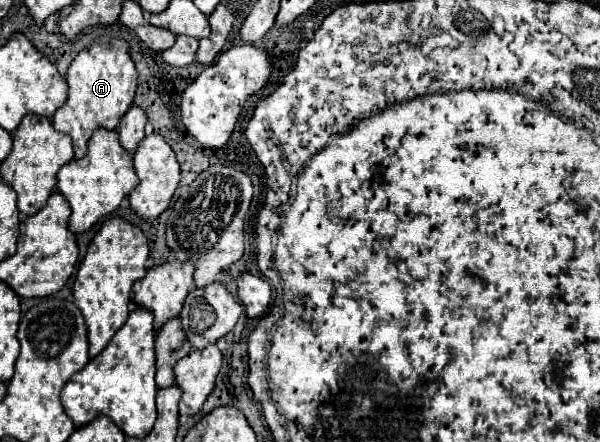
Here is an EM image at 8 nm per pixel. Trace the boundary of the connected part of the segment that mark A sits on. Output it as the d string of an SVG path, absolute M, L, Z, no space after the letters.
M118 42L112 44L110 48L102 48L100 44L94 44L72 60L68 74L68 100L66 104L54 114L52 126L58 132L64 132L72 138L74 144L74 160L80 160L86 156L86 144L94 130L104 128L104 130L116 130L120 118L128 112L134 100L134 92L138 86L138 74L136 66L130 60L128 54L128 44Z

